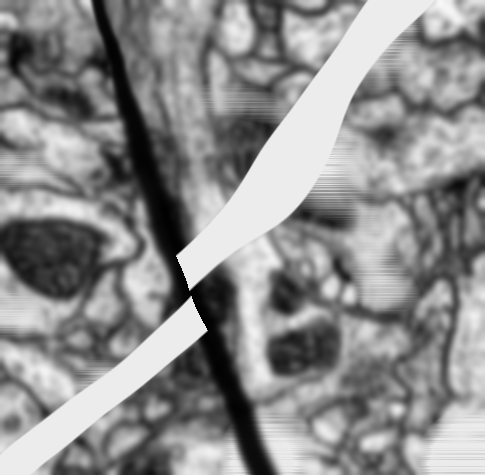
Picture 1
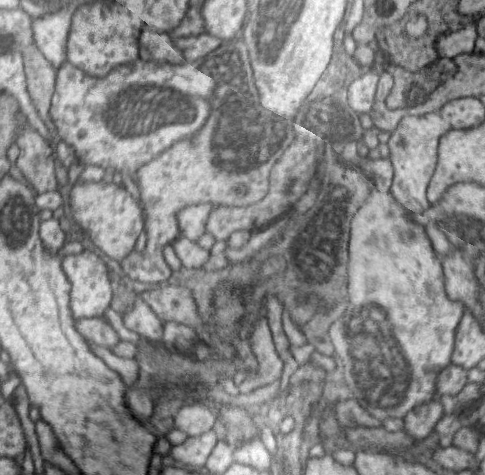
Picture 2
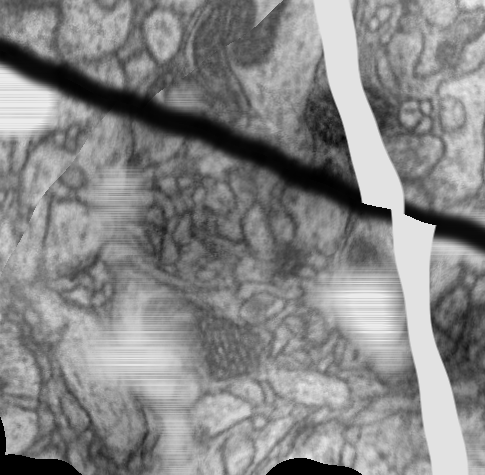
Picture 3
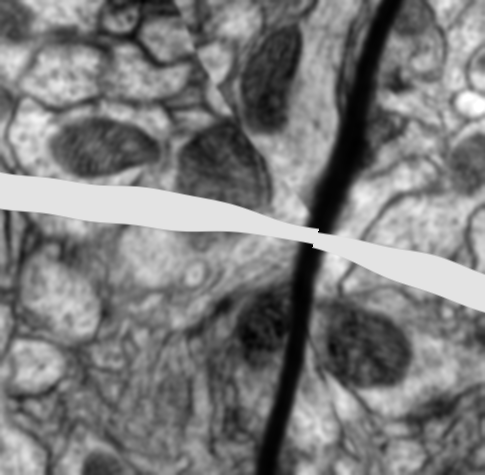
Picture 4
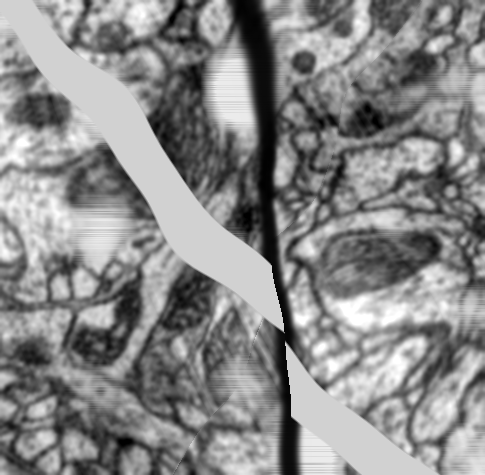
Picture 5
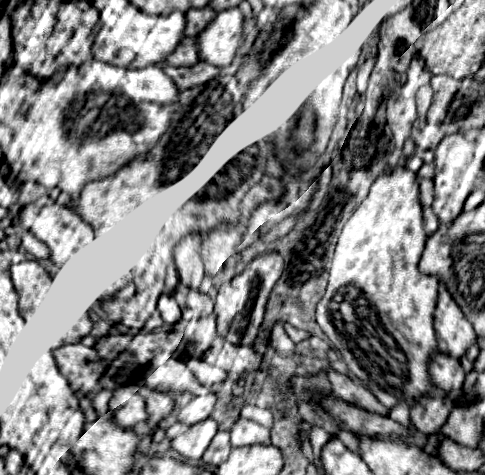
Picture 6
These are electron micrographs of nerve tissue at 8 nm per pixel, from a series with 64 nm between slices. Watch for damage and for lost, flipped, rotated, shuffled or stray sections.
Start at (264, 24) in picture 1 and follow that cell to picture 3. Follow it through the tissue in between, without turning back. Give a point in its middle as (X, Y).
(142, 4)

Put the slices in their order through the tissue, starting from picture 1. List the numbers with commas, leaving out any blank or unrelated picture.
1, 5, 6, 2, 4, 3

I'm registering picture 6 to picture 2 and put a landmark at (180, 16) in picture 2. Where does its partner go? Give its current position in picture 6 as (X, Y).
(167, 45)

